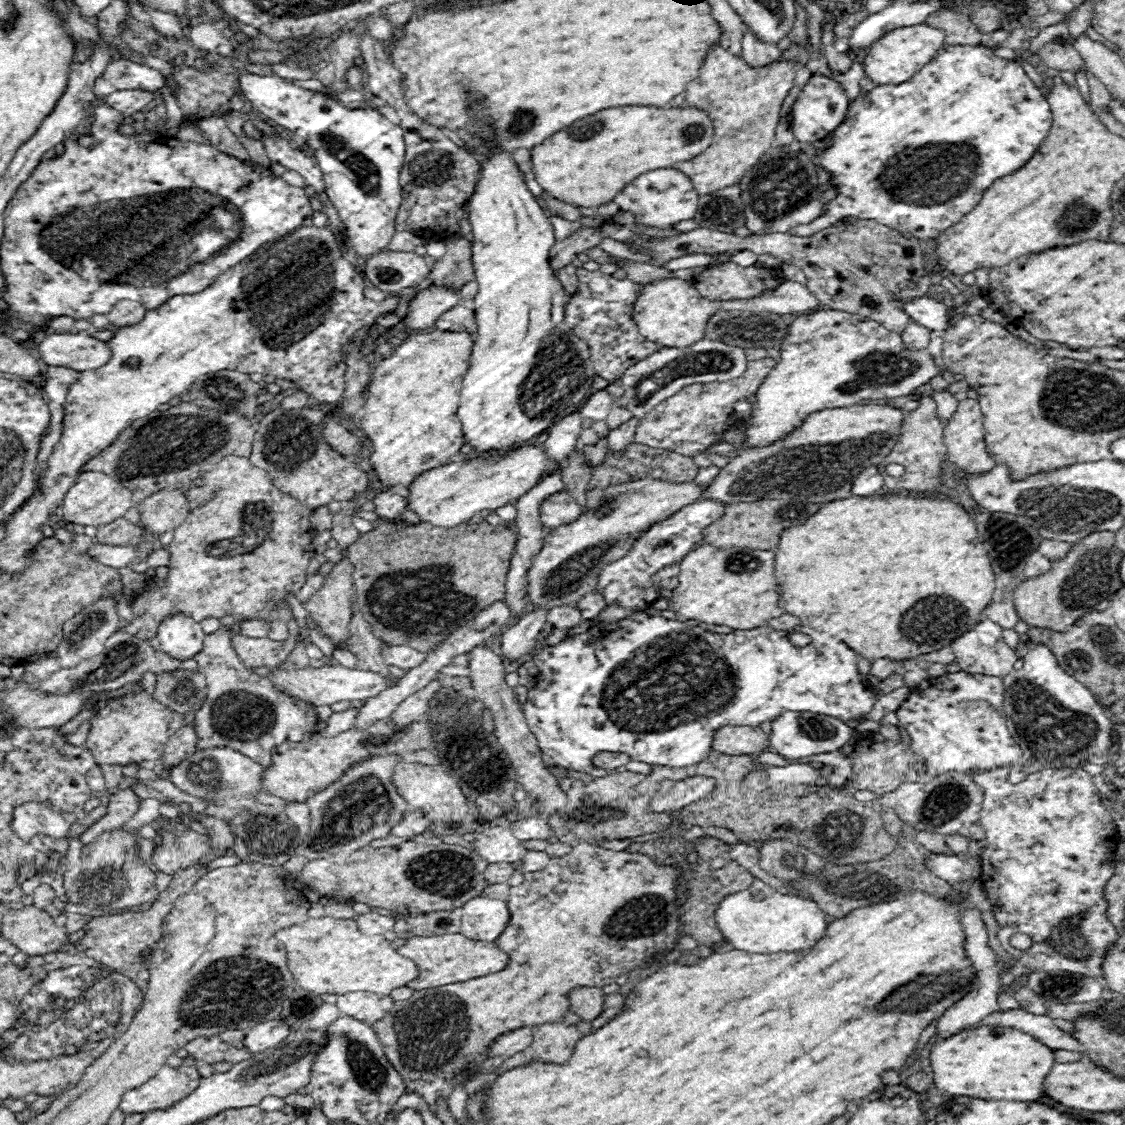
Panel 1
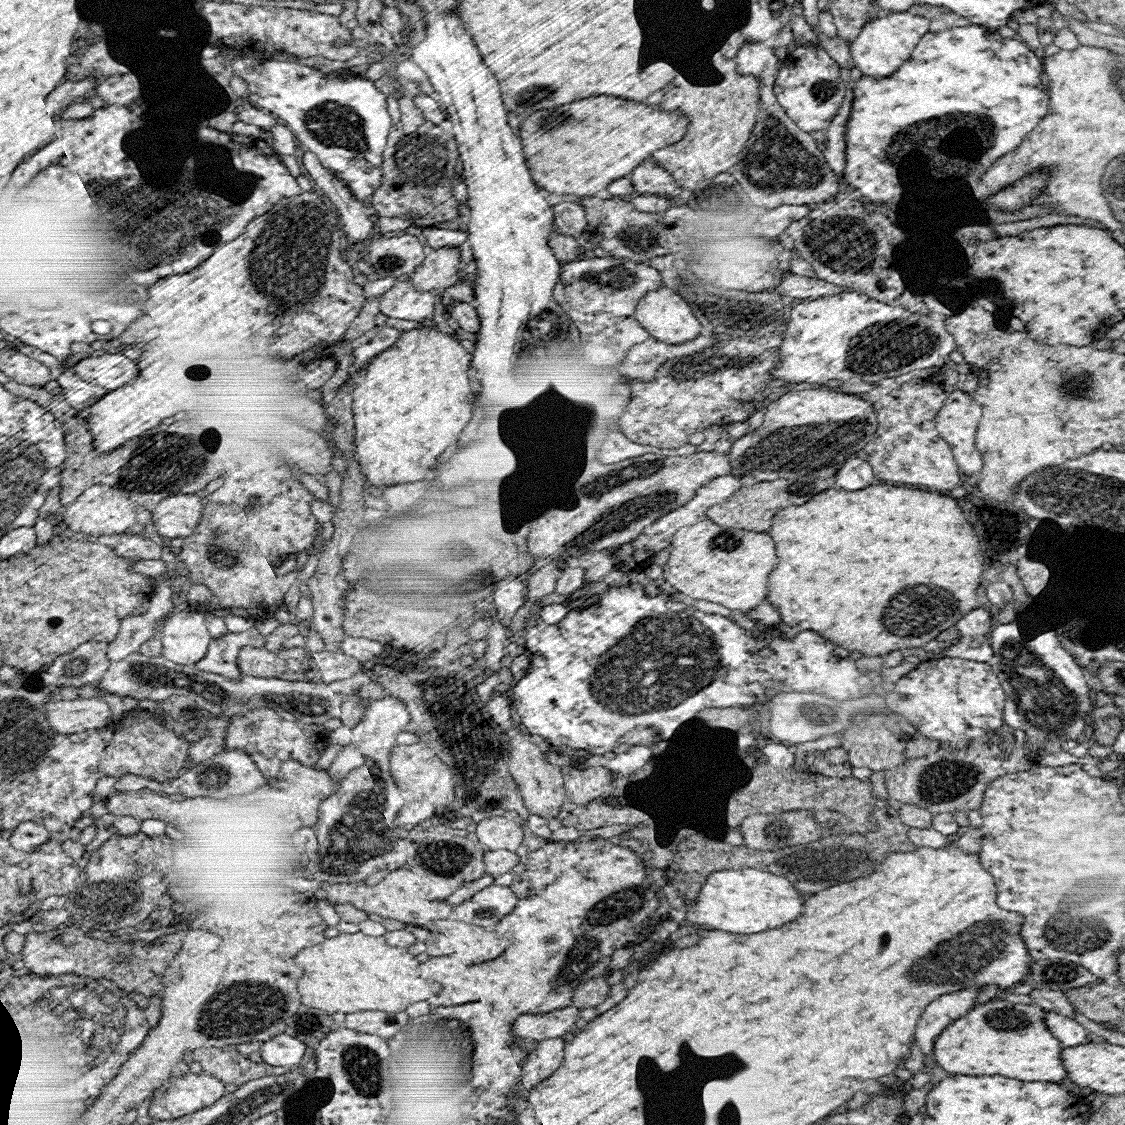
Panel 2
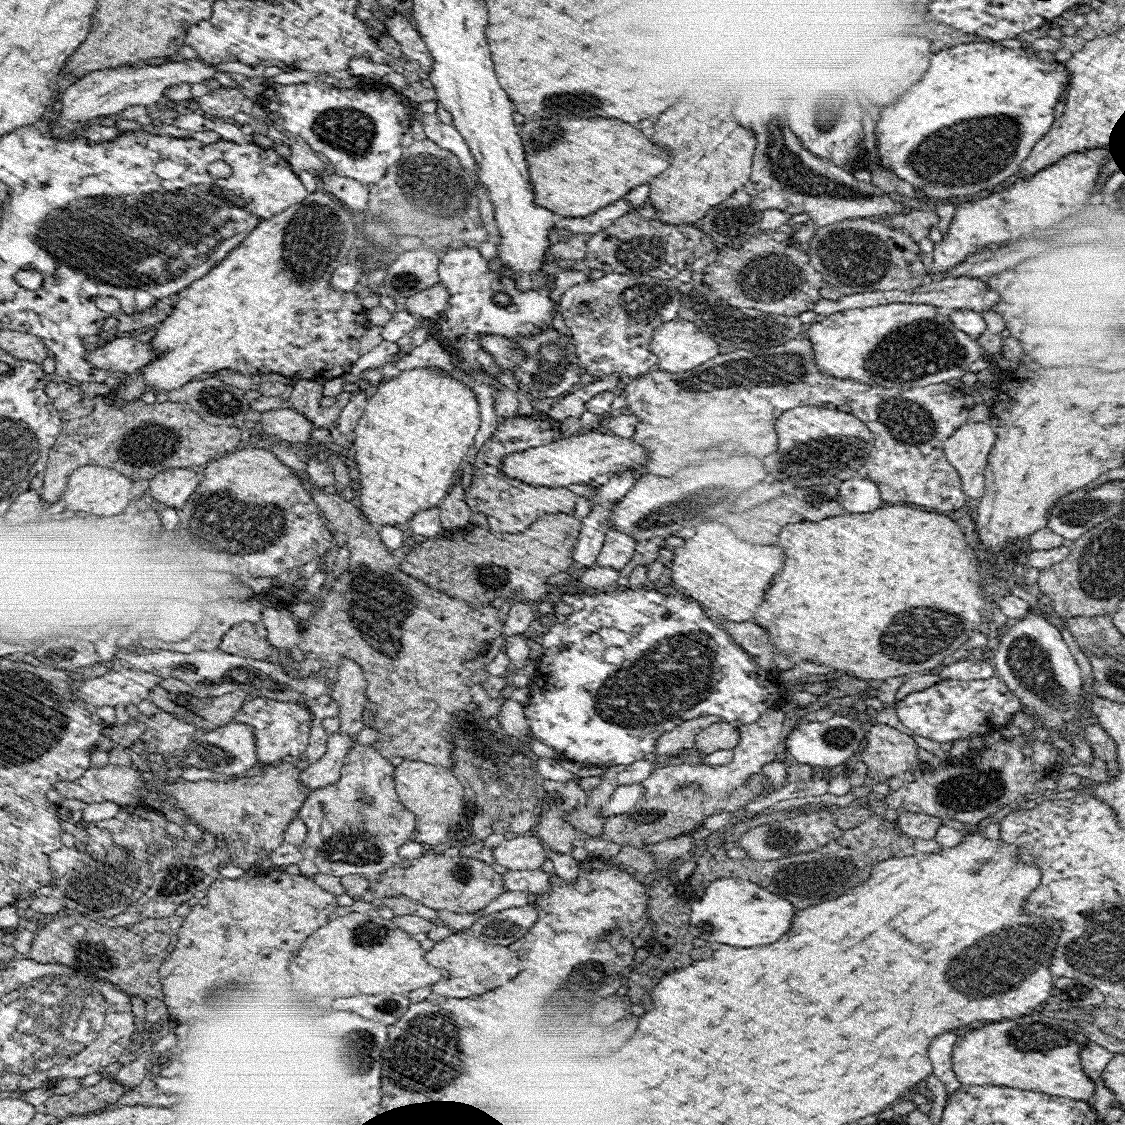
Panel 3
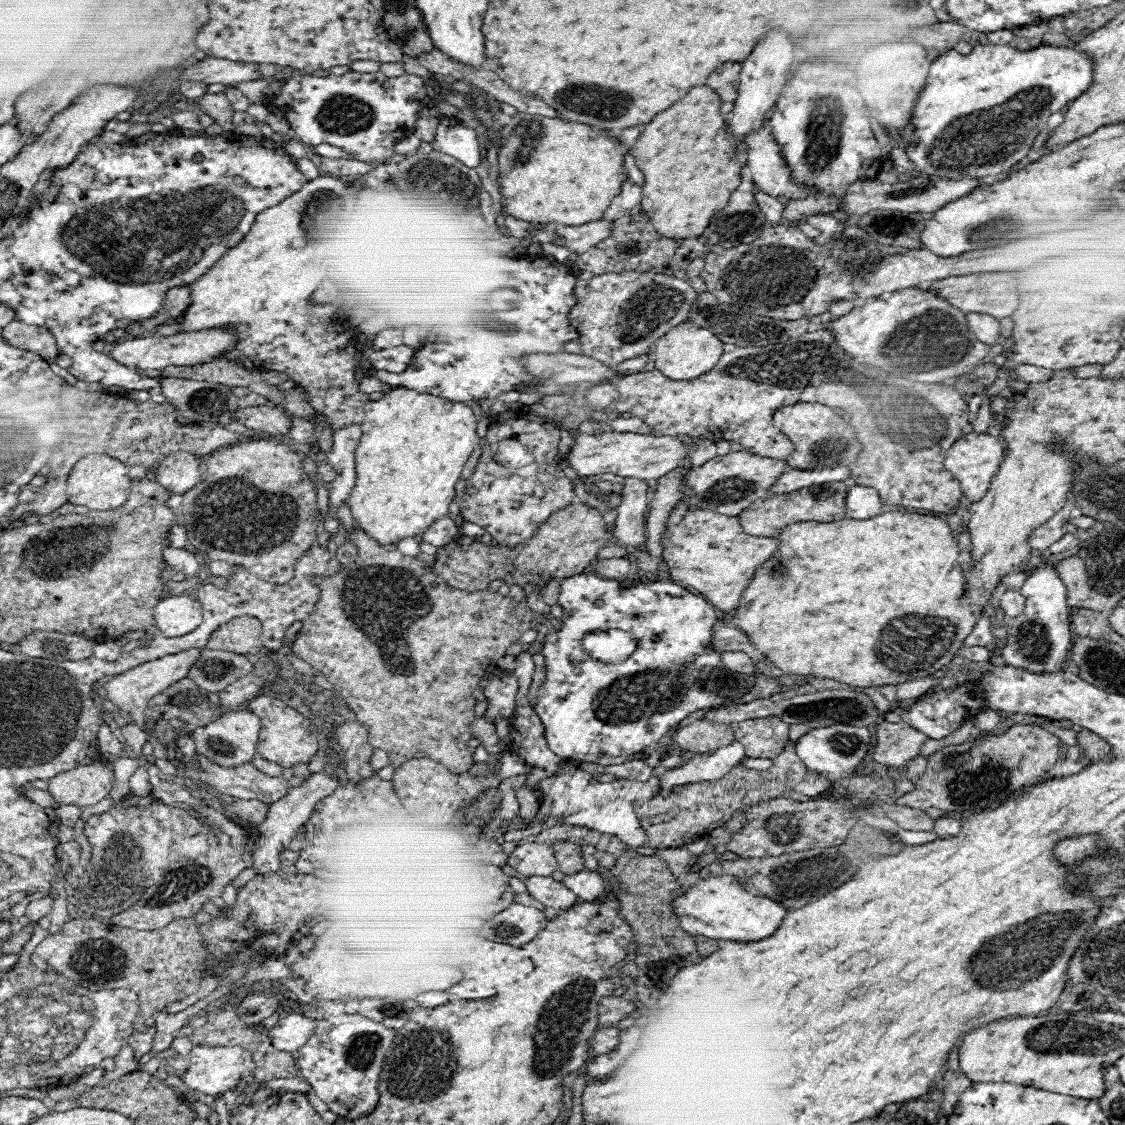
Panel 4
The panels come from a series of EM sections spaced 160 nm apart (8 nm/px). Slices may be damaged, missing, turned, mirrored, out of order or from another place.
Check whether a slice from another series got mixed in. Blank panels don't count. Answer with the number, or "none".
none

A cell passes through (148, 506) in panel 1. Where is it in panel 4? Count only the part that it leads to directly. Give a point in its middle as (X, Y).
(178, 474)

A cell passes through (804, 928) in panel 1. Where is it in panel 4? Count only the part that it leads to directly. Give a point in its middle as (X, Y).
(720, 908)

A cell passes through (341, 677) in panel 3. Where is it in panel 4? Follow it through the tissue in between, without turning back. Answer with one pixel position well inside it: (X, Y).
(353, 739)

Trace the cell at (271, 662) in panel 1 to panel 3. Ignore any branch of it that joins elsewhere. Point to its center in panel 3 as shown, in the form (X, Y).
(242, 640)

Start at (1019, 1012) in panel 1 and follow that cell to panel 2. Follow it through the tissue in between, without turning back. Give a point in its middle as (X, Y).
(1067, 1031)

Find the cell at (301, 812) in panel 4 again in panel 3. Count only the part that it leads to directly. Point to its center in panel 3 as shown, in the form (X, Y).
(327, 771)

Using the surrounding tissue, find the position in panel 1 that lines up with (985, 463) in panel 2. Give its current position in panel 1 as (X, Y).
(993, 479)

